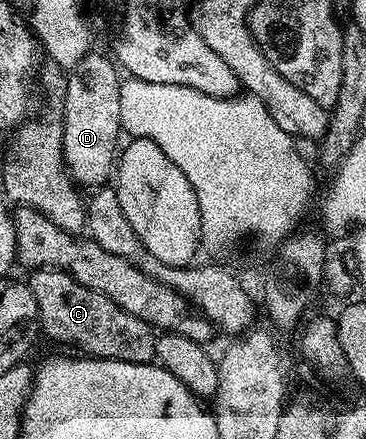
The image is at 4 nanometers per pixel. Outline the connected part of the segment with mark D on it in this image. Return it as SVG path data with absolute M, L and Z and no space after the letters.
M90 52L76 64L73 73L66 79L66 96L60 106L62 160L71 179L82 188L105 187L115 173L116 159L120 153L118 134L123 133L120 120L122 84L115 63L107 58Z

